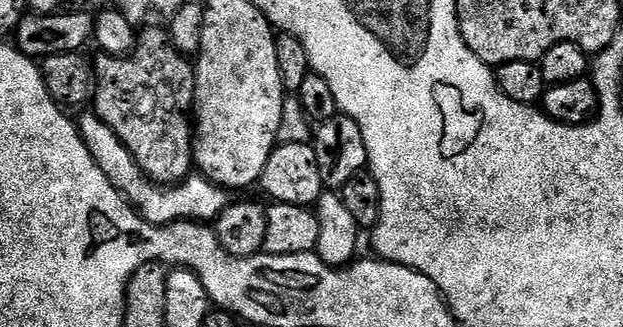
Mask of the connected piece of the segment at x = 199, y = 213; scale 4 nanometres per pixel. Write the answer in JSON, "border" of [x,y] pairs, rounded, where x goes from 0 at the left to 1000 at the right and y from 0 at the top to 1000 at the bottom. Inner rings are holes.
{"border":[[[149,343],[133,346],[140,349],[124,361],[124,382],[130,428],[136,428],[136,453],[143,453],[143,477],[156,489],[156,514],[162,514],[162,526],[175,538],[181,575],[191,581],[191,590],[215,630],[218,654],[230,664],[234,679],[244,679],[247,691],[273,691],[289,679],[339,685],[366,630],[366,584],[334,544],[327,544],[324,529],[308,529],[307,541],[294,557],[283,557],[279,569],[262,569],[246,554],[220,502],[207,453],[201,453],[188,404],[181,404],[181,391],[169,379],[169,367],[162,367]]]}

